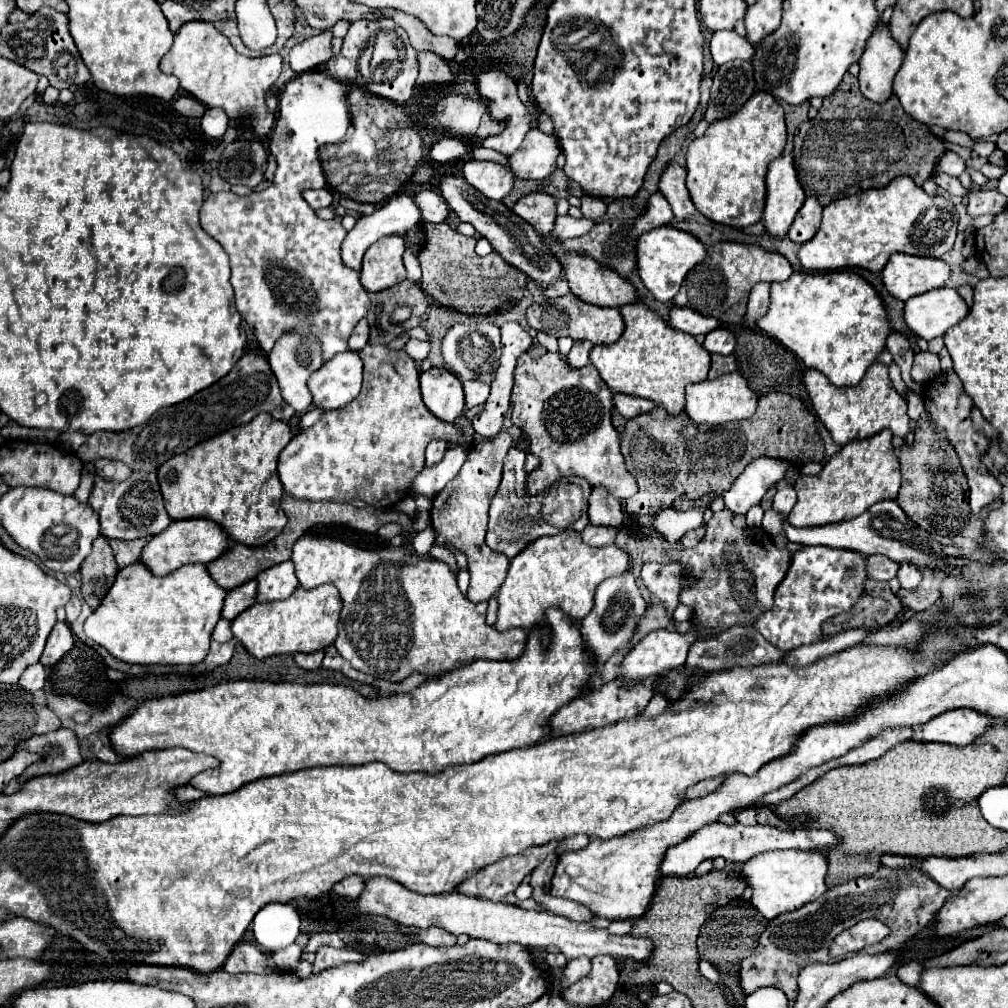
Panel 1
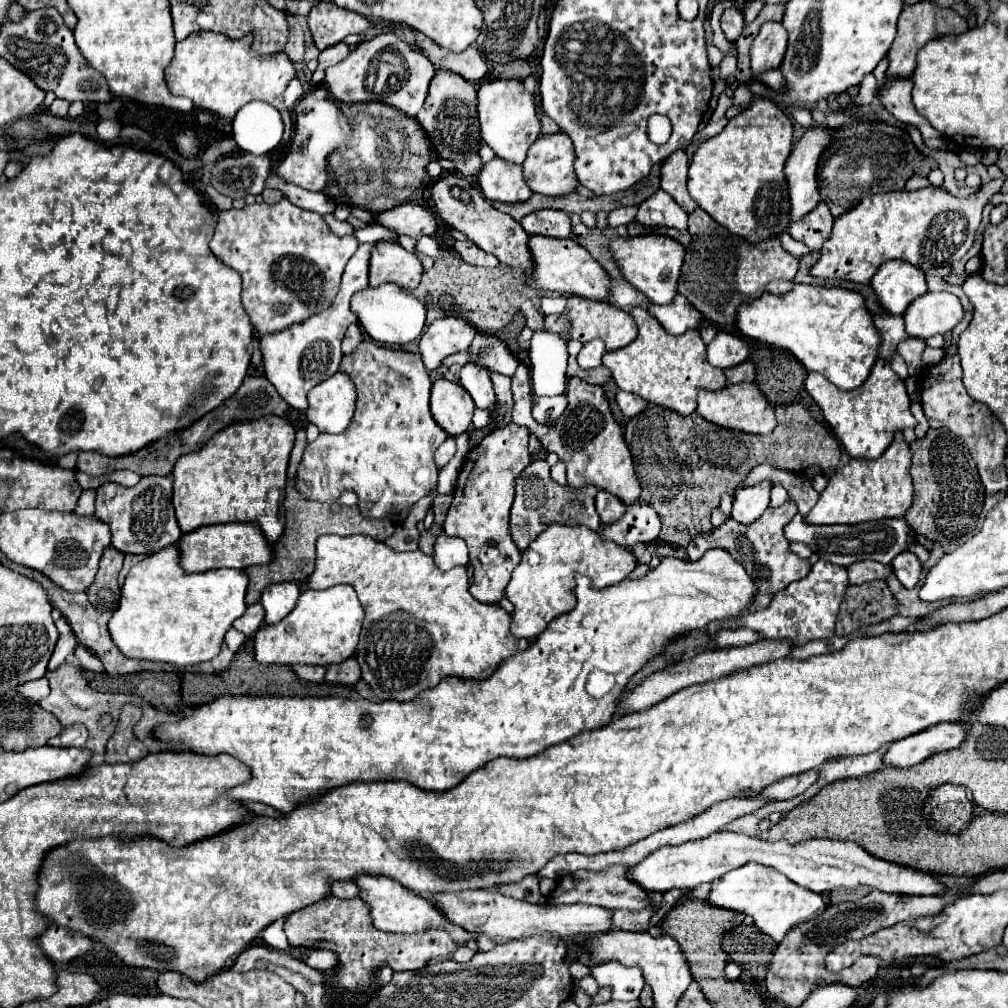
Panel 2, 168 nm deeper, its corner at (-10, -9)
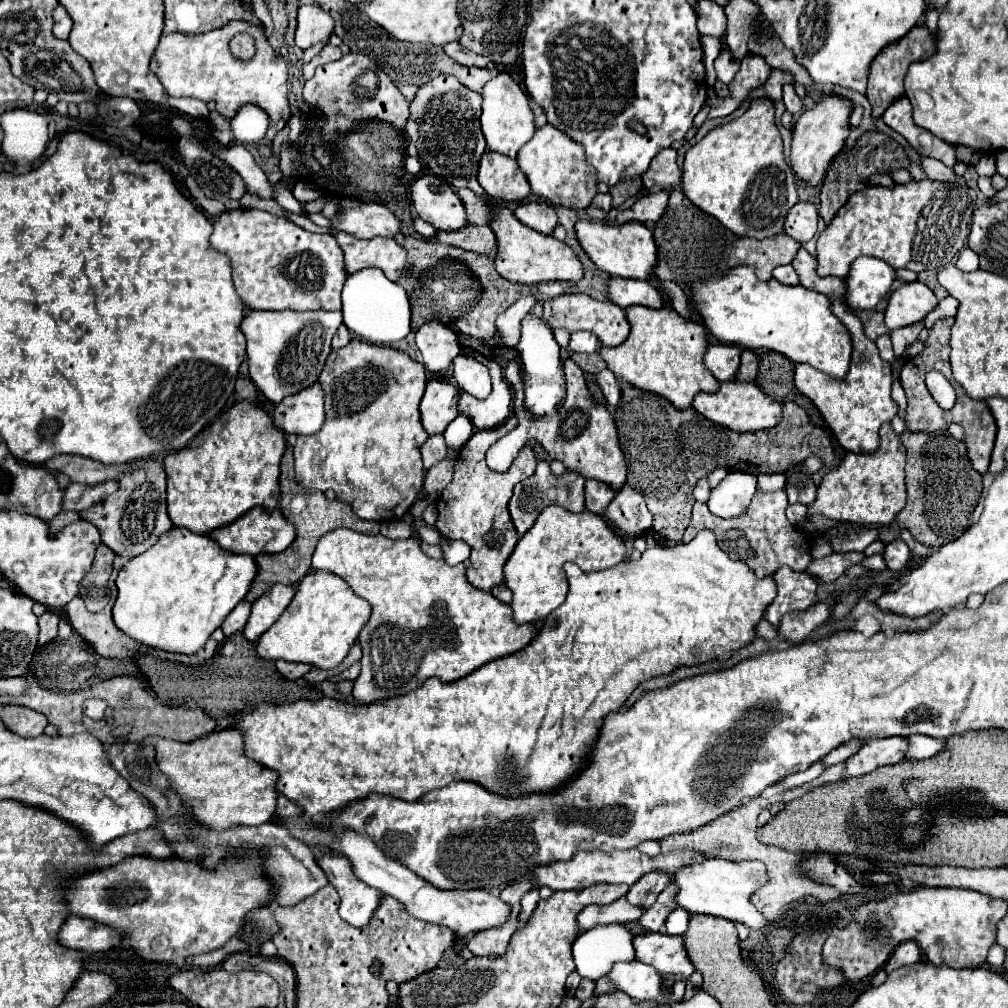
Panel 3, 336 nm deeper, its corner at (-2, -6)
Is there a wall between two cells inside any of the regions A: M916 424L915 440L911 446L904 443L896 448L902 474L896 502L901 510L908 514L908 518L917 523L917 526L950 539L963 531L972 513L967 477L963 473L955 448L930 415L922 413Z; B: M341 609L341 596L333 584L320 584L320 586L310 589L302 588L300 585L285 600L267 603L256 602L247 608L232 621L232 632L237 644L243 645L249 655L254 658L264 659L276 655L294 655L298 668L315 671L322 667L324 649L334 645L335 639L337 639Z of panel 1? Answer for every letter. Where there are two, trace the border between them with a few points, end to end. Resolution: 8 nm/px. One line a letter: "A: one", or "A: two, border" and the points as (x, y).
A: one
B: two, border (323, 650), (297, 652), (294, 655)

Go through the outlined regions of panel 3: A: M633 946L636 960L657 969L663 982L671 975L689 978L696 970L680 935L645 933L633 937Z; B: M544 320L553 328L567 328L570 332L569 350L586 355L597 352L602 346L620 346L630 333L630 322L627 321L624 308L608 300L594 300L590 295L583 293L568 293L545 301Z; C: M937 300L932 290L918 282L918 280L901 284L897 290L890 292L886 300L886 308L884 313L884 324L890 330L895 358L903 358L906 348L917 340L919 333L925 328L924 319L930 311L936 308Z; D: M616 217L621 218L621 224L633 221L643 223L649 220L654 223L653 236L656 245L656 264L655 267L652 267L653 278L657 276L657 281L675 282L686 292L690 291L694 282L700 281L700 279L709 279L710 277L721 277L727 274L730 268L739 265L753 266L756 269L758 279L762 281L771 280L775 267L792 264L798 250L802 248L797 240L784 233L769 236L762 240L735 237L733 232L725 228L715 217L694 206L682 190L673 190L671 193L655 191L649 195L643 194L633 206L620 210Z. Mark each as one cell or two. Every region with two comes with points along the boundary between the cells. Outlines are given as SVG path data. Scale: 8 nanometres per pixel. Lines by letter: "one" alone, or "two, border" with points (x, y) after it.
A: one
B: two, border (570, 333), (581, 329), (588, 330), (602, 345)
C: two, border (923, 321), (919, 320), (890, 331)
D: two, border (669, 193), (666, 206), (654, 223)

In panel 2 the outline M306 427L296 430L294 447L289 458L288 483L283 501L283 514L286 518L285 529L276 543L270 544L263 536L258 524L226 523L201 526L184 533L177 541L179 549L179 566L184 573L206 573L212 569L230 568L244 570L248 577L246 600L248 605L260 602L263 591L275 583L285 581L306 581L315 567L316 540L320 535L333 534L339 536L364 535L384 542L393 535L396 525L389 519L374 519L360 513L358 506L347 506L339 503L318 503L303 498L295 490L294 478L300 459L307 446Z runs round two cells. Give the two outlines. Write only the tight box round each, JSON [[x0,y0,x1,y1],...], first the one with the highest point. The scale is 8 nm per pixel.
[[244,427,396,605],[176,523,272,573]]

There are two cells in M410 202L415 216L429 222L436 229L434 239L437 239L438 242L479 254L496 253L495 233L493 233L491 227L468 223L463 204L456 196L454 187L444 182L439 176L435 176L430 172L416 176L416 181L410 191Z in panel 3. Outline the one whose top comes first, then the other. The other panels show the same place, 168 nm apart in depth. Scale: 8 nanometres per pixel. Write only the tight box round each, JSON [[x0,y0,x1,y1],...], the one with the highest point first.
[[410,172,468,231],[434,225,495,254]]

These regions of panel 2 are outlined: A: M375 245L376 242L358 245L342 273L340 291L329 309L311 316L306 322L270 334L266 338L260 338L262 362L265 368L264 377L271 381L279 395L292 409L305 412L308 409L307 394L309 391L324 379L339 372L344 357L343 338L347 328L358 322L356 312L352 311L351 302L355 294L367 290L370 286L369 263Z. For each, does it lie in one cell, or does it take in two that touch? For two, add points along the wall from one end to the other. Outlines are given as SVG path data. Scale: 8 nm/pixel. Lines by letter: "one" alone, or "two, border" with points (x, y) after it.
A: one

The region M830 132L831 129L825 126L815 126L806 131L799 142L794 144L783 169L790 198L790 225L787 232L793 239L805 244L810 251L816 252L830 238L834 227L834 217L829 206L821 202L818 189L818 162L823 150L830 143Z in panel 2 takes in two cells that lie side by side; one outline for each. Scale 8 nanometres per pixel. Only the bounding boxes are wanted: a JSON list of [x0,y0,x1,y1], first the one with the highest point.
[[784,126,831,224],[787,202,834,252]]

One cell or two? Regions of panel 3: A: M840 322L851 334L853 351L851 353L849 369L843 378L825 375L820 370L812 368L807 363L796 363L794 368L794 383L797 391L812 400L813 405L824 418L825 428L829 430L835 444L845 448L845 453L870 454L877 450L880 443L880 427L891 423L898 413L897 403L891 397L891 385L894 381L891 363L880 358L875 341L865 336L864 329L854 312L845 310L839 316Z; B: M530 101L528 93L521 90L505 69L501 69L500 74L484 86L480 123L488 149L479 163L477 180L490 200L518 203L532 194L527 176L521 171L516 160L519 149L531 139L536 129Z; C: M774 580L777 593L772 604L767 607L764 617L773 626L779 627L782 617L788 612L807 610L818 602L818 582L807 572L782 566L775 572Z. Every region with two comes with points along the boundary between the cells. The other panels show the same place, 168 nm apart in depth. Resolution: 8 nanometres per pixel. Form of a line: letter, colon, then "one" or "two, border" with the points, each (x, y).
A: one
B: two, border (488, 149), (498, 151), (515, 159)
C: one

